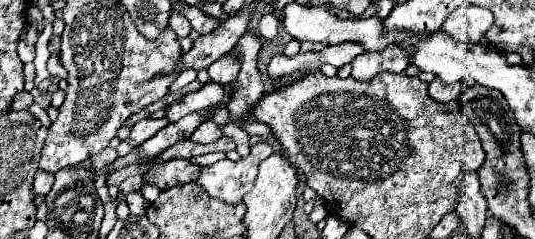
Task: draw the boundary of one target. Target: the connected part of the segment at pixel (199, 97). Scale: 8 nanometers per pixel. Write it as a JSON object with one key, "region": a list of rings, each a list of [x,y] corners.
{"region":[[[207,82],[203,88],[185,94],[177,104],[171,104],[165,118],[169,122],[175,122],[191,112],[213,108],[217,102],[223,102],[223,86],[215,82]]]}

